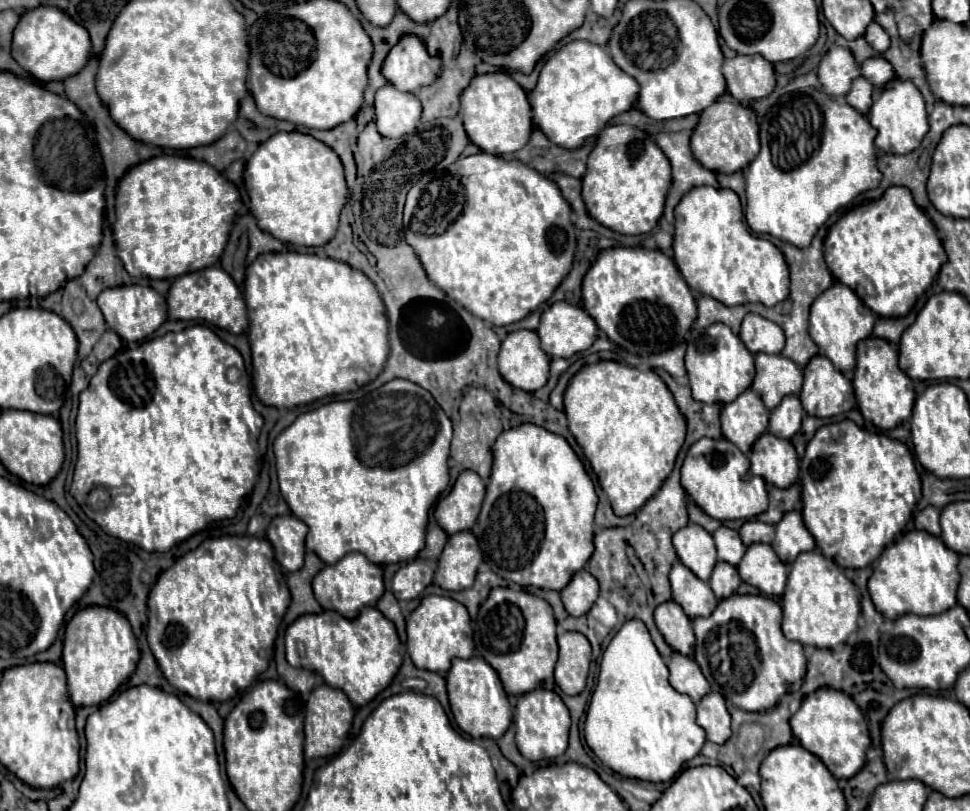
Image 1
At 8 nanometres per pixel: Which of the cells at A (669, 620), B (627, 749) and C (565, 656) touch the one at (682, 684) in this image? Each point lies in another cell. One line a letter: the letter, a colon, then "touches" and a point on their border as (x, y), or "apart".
A: touches (683, 654)
B: touches (675, 689)
C: apart

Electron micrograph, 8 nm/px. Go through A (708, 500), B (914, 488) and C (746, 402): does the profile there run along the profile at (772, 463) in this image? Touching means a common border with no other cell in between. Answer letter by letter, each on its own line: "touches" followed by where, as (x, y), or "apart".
A: touches (756, 474)
B: touches (799, 469)
C: touches (755, 441)

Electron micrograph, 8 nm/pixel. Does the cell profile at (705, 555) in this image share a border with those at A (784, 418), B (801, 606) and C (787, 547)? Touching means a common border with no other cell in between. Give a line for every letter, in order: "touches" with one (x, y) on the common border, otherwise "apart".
A: apart
B: apart
C: apart

